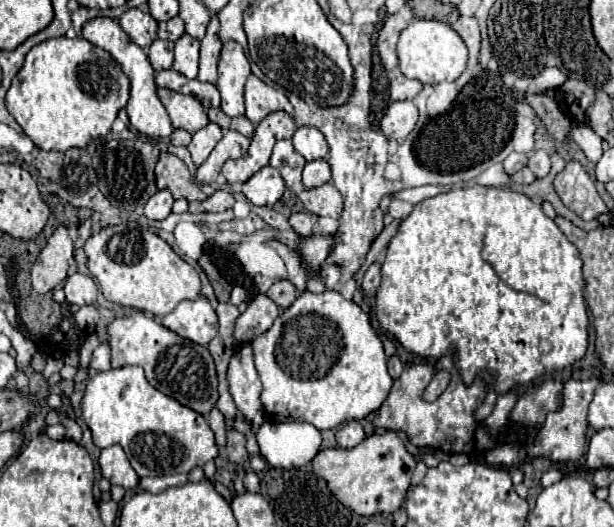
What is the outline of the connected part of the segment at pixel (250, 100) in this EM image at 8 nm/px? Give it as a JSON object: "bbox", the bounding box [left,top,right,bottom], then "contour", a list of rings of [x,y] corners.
{"bbox":[245,76,293,124],"contour":[[[249,76],[247,84],[245,84],[245,106],[247,106],[247,118],[253,124],[259,124],[265,116],[277,112],[277,110],[285,110],[287,114],[293,116],[293,106],[287,100],[287,96],[271,86],[267,86],[265,82],[261,82],[257,76]]]}

